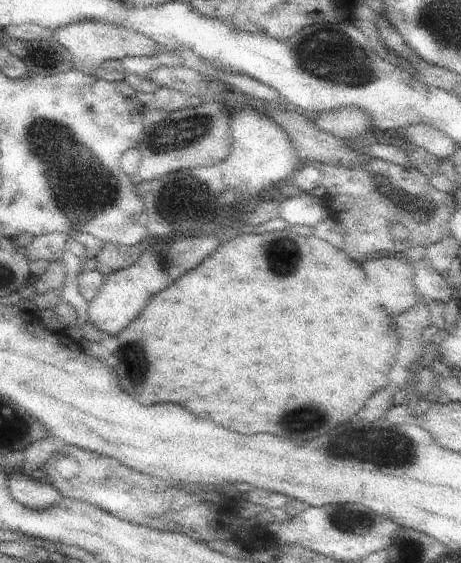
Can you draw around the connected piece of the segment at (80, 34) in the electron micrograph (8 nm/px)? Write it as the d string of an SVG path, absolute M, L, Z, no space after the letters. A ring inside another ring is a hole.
M76 21L72 25L58 28L55 31L55 39L68 49L74 68L91 75L95 75L96 69L110 59L122 61L126 57L156 57L162 51L156 41L142 33L98 21Z

